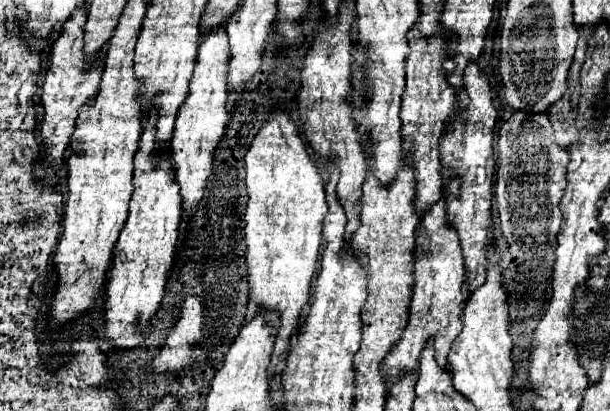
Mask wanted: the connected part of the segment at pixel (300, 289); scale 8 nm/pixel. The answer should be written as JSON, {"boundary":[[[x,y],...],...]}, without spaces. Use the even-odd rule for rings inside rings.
{"boundary":[[[284,111],[272,113],[248,149],[246,187],[250,197],[244,215],[248,295],[256,307],[276,309],[280,313],[280,329],[268,367],[268,377],[274,379],[278,363],[288,353],[290,339],[298,331],[300,315],[310,303],[312,277],[322,247],[322,219],[328,213],[320,169],[310,159],[306,143]]]}

